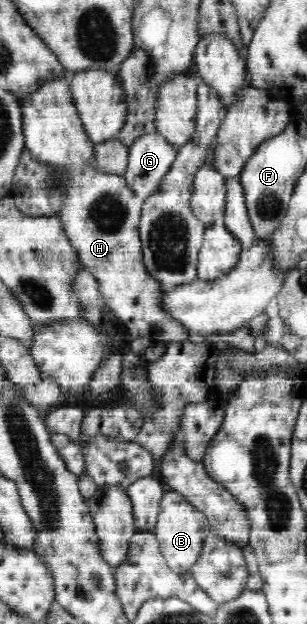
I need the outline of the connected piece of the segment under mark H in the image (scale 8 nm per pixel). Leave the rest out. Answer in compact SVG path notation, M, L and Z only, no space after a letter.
M64 76L58 78L57 81L51 81L43 83L42 87L39 87L34 94L25 95L21 97L22 102L22 112L25 118L23 119L23 137L26 140L26 150L29 150L29 153L37 161L44 163L44 165L52 166L53 169L63 169L64 173L68 174L69 179L66 181L65 188L65 197L63 204L59 208L59 212L56 213L56 216L59 217L60 223L64 227L65 234L67 238L71 241L71 246L78 251L79 261L82 263L82 266L87 268L88 274L96 280L96 283L99 284L100 295L103 296L104 305L106 309L111 314L114 319L121 319L123 325L127 327L128 334L127 338L133 340L138 337L145 337L145 335L150 335L151 339L157 342L171 342L171 341L186 341L189 338L190 331L187 330L185 324L176 320L173 316L169 315L169 312L165 310L165 303L162 303L162 298L165 297L165 289L162 285L159 284L159 281L151 276L145 265L143 264L143 251L142 251L142 242L140 239L140 220L142 217L142 206L144 205L144 200L139 198L138 195L135 195L135 192L127 186L126 176L119 173L110 173L104 172L101 168L97 167L97 156L95 155L95 150L97 149L97 143L94 143L94 140L90 138L90 135L87 135L86 128L83 127L82 119L79 118L79 112L76 110L77 106L74 104L74 99L72 93L70 92L69 76Z

